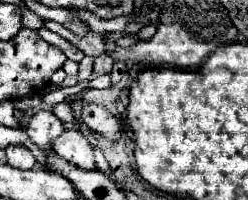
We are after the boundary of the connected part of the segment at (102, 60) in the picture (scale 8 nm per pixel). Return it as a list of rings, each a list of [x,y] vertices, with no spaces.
[[[107,54],[97,56],[97,58],[95,58],[95,68],[93,68],[93,74],[89,76],[89,80],[91,80],[95,74],[99,74],[99,72],[109,72],[111,66],[113,66],[113,58],[111,58],[111,56],[107,56]]]

